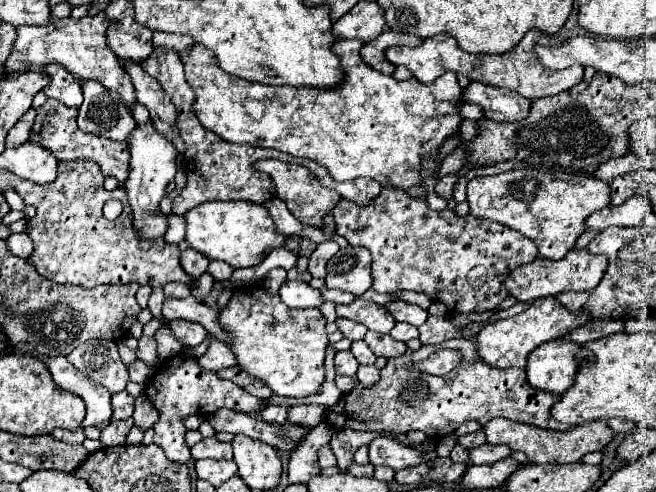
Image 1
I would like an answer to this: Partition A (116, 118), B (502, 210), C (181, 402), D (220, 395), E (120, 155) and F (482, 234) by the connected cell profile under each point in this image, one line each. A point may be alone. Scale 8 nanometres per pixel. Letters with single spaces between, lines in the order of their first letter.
A
B
C D
E
F

